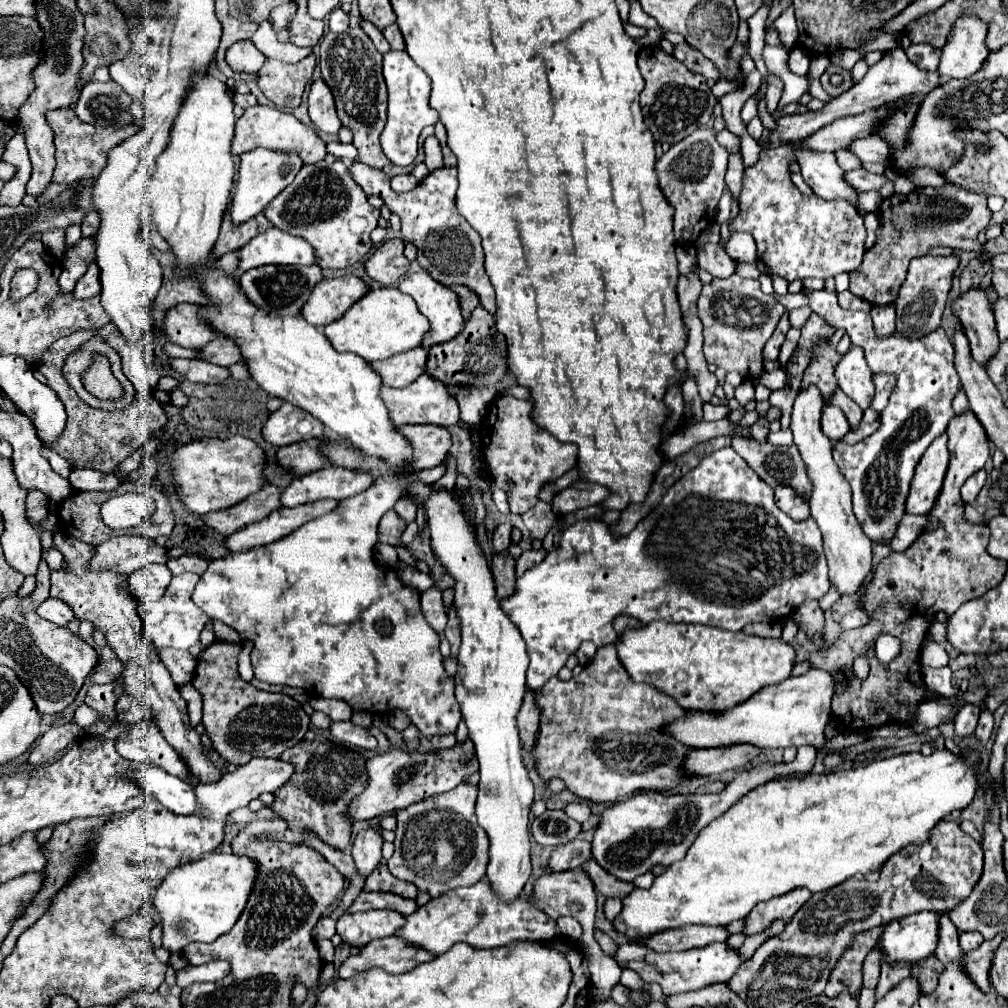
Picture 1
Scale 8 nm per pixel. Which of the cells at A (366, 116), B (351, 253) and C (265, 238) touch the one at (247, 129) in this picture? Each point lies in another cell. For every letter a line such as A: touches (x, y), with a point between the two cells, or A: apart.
A: apart
B: touches (315, 162)
C: apart

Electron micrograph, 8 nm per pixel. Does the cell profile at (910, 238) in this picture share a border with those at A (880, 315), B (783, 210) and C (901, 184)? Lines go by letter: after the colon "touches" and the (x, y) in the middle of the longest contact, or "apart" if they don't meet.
A: touches (883, 305)
B: touches (860, 263)
C: touches (906, 195)

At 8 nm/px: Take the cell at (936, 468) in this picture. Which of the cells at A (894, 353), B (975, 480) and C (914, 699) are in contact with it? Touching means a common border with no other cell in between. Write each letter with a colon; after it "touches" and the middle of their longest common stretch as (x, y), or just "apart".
A: touches (915, 468)
B: apart
C: touches (944, 473)

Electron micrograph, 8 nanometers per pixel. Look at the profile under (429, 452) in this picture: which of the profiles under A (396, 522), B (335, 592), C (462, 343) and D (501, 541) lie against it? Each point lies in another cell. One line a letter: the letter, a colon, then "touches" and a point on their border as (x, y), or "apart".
A: apart
B: touches (426, 468)
C: apart
D: apart

